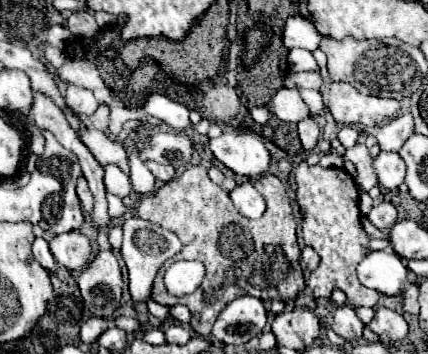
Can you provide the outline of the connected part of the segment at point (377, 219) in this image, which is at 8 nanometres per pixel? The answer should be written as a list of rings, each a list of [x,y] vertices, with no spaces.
[[[382,202],[382,204],[378,204],[378,206],[374,206],[372,210],[370,210],[370,214],[368,214],[368,220],[376,226],[376,228],[382,228],[382,230],[386,230],[386,228],[392,228],[392,224],[396,222],[396,208],[390,204],[390,202]]]

